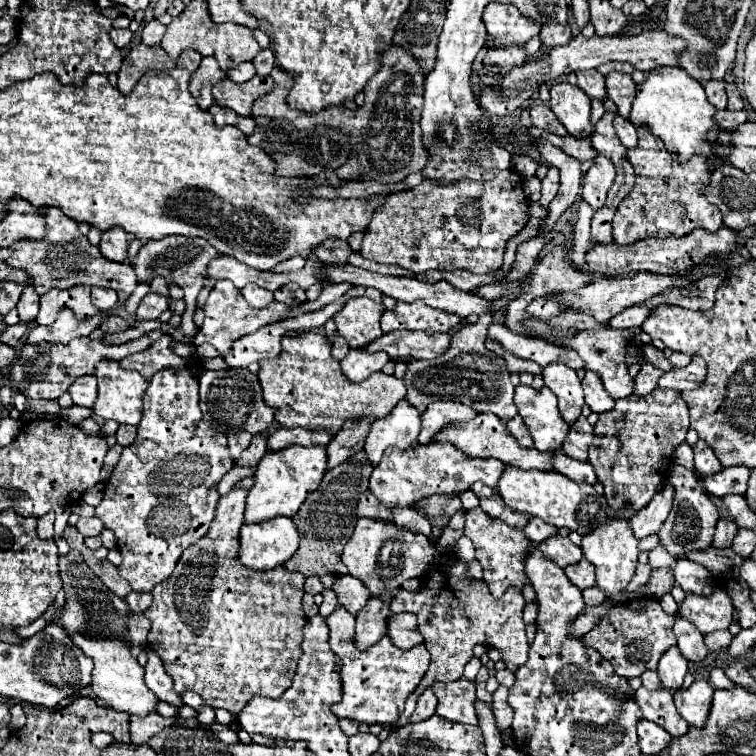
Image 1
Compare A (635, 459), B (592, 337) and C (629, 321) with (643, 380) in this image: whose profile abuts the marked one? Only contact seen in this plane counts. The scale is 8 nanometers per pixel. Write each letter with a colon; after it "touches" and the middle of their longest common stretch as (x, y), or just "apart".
A: touches (646, 394)
B: touches (633, 385)
C: apart

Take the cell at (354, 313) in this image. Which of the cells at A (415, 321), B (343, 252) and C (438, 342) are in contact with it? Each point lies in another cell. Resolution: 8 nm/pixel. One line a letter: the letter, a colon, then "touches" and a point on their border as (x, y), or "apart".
A: touches (380, 322)
B: apart
C: touches (373, 340)

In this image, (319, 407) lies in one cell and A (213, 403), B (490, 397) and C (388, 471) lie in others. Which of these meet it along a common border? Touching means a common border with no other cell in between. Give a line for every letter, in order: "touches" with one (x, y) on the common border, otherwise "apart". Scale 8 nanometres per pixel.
A: touches (263, 397)
B: touches (405, 387)
C: apart

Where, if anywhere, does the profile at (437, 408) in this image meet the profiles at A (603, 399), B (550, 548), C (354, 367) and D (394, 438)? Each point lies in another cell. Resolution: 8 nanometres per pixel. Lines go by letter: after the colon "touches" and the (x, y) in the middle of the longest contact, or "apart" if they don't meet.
A: apart
B: apart
C: apart
D: touches (419, 427)

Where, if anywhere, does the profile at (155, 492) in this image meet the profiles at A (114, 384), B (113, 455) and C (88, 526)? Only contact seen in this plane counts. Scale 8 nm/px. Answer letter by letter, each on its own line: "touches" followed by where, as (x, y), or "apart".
A: touches (142, 403)
B: touches (114, 466)
C: touches (101, 520)

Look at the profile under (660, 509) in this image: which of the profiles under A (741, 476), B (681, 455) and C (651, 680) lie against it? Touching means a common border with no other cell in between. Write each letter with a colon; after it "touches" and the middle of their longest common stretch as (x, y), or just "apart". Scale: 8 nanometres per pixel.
A: apart
B: apart
C: apart

